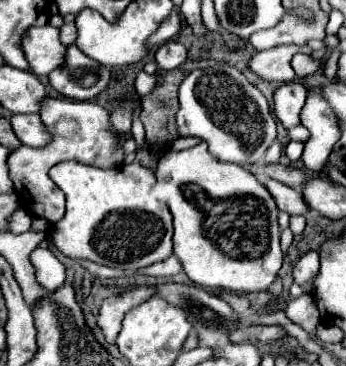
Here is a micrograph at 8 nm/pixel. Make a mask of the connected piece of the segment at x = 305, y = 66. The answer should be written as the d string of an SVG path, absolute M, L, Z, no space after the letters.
M295 53L291 59L291 67L297 77L305 77L305 75L313 75L319 69L319 61L311 59L305 53Z

